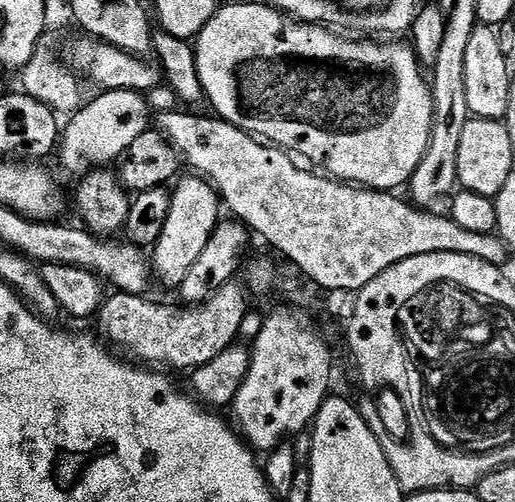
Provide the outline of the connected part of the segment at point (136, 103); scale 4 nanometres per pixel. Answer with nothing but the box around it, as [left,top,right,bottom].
[59,90,151,175]

